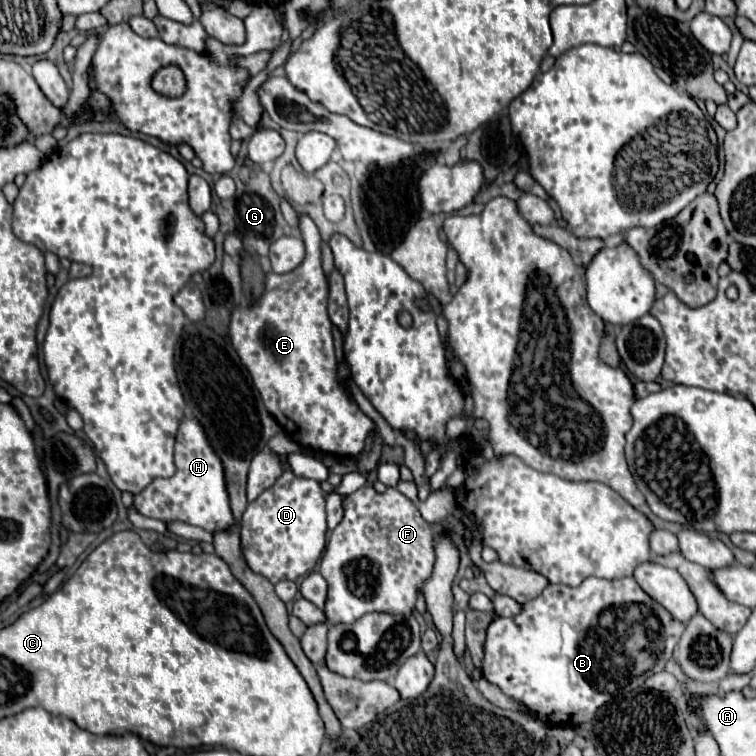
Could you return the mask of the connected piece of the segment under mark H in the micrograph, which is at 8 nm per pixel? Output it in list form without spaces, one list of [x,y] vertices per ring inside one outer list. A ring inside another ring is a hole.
[[[184,417],[184,421],[180,423],[174,447],[174,461],[176,473],[168,479],[154,479],[142,493],[134,495],[134,507],[146,517],[154,517],[164,523],[184,521],[210,533],[234,527],[236,519],[230,509],[224,465],[220,463],[216,451],[212,451],[208,435],[204,427],[200,427],[198,419]]]

